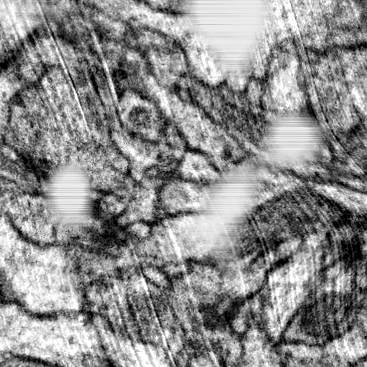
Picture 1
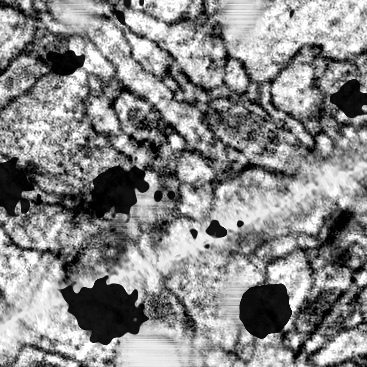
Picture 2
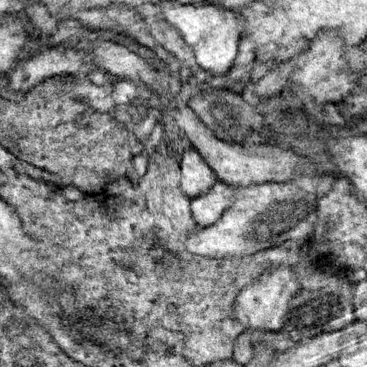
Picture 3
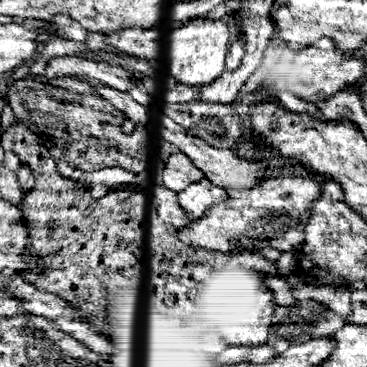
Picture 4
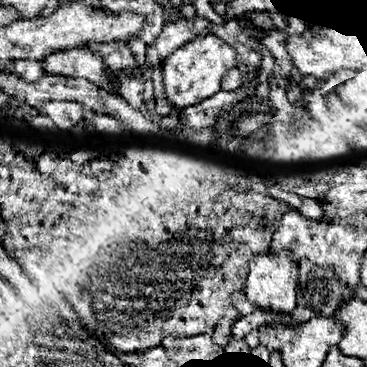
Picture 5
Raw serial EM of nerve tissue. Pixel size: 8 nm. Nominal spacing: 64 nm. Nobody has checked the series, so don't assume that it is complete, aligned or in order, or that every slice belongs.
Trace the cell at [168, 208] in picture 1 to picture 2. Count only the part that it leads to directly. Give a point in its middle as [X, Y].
[193, 201]

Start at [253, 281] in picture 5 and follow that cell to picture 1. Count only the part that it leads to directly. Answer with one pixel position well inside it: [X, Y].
[294, 282]

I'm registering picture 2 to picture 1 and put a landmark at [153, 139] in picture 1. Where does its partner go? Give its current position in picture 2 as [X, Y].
[153, 138]

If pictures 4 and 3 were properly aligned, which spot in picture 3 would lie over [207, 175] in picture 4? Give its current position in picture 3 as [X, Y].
[219, 175]

